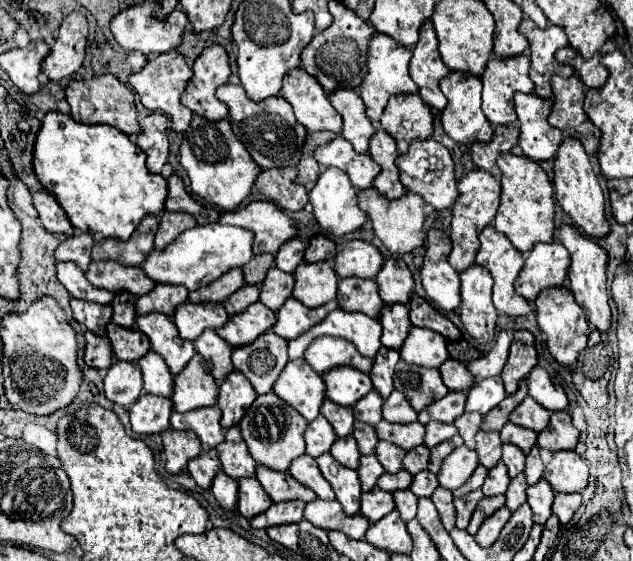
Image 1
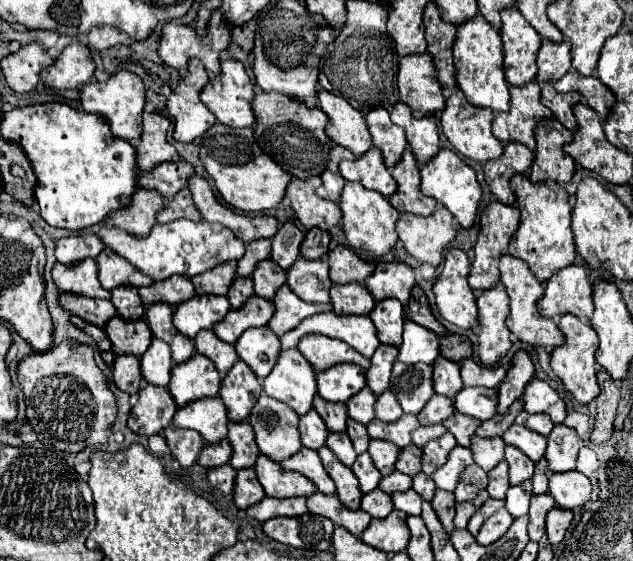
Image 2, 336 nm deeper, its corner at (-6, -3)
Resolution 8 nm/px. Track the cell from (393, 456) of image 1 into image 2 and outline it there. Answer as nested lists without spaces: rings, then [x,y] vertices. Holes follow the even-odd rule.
[[[372,439],[370,447],[368,447],[368,453],[372,455],[376,469],[382,475],[390,475],[394,471],[394,463],[398,459],[398,451],[400,449],[396,445],[392,445],[388,441],[376,441],[376,439]]]

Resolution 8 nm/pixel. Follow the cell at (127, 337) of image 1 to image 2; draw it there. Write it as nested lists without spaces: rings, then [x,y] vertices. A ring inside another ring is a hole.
[[[112,317],[106,327],[104,327],[108,339],[112,341],[112,349],[116,355],[136,355],[140,357],[150,341],[152,341],[152,333],[148,331],[148,325],[142,319],[136,321],[124,321],[120,317]]]

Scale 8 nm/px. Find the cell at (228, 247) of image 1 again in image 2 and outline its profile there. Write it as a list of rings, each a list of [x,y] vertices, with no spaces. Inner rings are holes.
[[[180,219],[180,221],[172,221],[172,223],[156,223],[150,231],[148,237],[138,239],[132,237],[130,233],[118,229],[118,227],[102,227],[98,231],[98,237],[102,239],[102,243],[116,251],[120,257],[128,259],[136,269],[144,271],[144,275],[152,277],[154,281],[164,281],[172,275],[186,275],[186,277],[194,277],[200,275],[224,261],[230,259],[240,259],[244,255],[244,243],[240,243],[240,239],[236,239],[236,235],[232,235],[232,231],[228,231],[228,227],[220,225],[220,223],[208,223],[208,221],[188,221],[188,219]]]

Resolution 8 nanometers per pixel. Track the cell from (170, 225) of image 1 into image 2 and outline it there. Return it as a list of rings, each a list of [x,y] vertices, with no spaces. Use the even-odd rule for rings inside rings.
[[[184,187],[184,191],[180,191],[180,195],[174,195],[168,205],[164,209],[158,211],[156,219],[158,223],[170,223],[170,221],[176,221],[176,219],[190,219],[190,221],[200,221],[200,211],[196,209],[194,201],[192,201],[192,193],[188,187]]]

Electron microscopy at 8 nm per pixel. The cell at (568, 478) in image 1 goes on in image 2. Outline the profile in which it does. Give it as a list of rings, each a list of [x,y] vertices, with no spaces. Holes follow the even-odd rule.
[[[578,471],[554,473],[550,477],[548,493],[554,497],[556,505],[562,509],[582,507],[590,499],[590,479]]]

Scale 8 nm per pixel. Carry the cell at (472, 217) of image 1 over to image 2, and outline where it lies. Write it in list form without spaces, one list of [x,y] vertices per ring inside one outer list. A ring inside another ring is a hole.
[[[490,203],[488,209],[480,215],[480,235],[474,247],[476,259],[472,263],[472,271],[468,277],[468,283],[474,291],[486,291],[492,289],[498,281],[500,281],[500,271],[498,271],[498,261],[500,255],[506,253],[506,247],[512,239],[512,235],[516,233],[516,227],[520,225],[520,209],[518,207],[510,207],[510,205],[502,205],[502,203]]]

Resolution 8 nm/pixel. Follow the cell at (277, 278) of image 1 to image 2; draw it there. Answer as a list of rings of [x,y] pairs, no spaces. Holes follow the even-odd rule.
[[[266,259],[256,265],[256,271],[252,273],[252,281],[254,281],[254,293],[258,297],[274,299],[276,291],[286,283],[286,271],[280,269],[280,265]]]

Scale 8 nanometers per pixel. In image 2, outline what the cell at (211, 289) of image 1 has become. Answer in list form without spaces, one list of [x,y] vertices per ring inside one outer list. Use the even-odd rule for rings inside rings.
[[[228,261],[228,263],[220,263],[220,267],[214,267],[212,271],[204,271],[196,275],[192,283],[198,295],[204,295],[204,293],[226,295],[234,277],[236,277],[236,261]]]

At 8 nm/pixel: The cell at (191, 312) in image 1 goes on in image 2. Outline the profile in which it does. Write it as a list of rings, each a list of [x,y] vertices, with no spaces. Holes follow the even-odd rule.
[[[196,295],[180,303],[174,311],[174,327],[194,339],[198,331],[212,329],[214,323],[224,319],[230,311],[230,303],[222,295]]]

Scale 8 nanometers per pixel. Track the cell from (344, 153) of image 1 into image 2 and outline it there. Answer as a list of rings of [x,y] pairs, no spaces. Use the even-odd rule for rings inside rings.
[[[372,147],[366,155],[358,157],[356,161],[342,161],[340,173],[346,181],[362,183],[366,189],[378,191],[386,199],[396,191],[396,179],[384,165],[382,151],[376,147]]]

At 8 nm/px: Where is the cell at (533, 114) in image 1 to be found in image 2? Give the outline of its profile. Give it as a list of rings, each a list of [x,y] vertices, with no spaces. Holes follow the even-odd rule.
[[[556,119],[540,122],[534,132],[537,147],[536,159],[530,171],[532,183],[540,181],[568,183],[576,171],[576,163],[570,155],[564,155],[562,147],[564,143],[572,141],[572,133],[564,129],[564,125],[558,123]]]

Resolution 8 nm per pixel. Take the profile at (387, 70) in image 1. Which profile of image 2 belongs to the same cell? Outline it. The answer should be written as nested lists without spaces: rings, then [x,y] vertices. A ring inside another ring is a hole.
[[[422,53],[400,59],[398,91],[400,101],[406,103],[418,119],[426,113],[438,113],[444,109],[444,95],[440,81],[436,79],[432,55]]]

